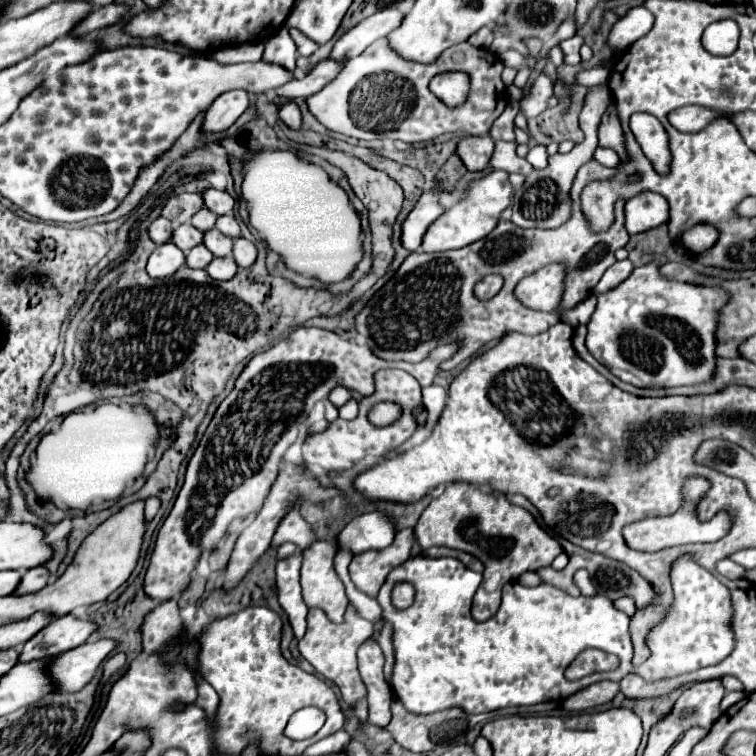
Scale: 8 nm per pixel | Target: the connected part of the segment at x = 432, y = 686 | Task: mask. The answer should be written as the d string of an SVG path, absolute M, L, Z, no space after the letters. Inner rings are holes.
M420 554L420 556L416 556L416 558L406 560L404 564L396 566L396 568L388 574L386 582L382 584L382 588L380 588L376 600L378 600L380 608L382 608L382 620L386 620L386 622L392 624L394 668L392 668L392 680L390 680L390 682L392 682L394 694L398 694L398 700L402 702L402 706L404 706L410 714L432 714L432 712L440 712L440 710L446 710L446 708L462 708L462 710L466 710L466 714L482 714L482 712L492 712L492 710L498 710L498 708L508 708L508 706L530 706L530 704L540 704L540 702L546 702L546 700L564 700L564 698L568 698L568 694L574 694L576 690L580 690L580 688L584 688L584 686L588 686L588 684L592 684L592 682L596 682L596 680L616 680L616 682L618 682L624 674L634 672L634 668L632 668L632 664L630 664L630 660L632 660L632 642L630 642L630 634L628 634L628 616L626 616L624 612L616 610L610 598L600 596L600 594L598 594L598 596L578 596L578 598L572 598L572 596L568 596L564 590L558 590L558 588L554 588L554 586L550 586L550 584L540 584L540 586L536 586L536 588L526 588L526 586L522 586L520 582L508 582L508 584L504 584L504 588L502 588L502 604L500 604L498 612L496 612L490 620L486 620L486 622L476 622L476 620L472 620L472 616L470 616L470 604L472 604L472 596L474 596L476 588L480 586L480 582L482 582L482 576L480 576L478 572L472 572L470 568L466 568L466 566L464 566L460 560L456 560L456 558L428 558L428 556L422 556L422 554ZM402 580L410 582L410 584L416 588L416 600L414 600L414 604L412 604L410 608L406 608L406 610L394 610L394 608L390 606L390 590L392 590L392 584L394 584L394 582L402 582ZM586 648L600 648L600 650L604 650L604 652L610 652L610 654L618 656L620 666L618 666L616 670L612 670L612 672L590 674L590 676L580 678L580 680L574 680L574 682L566 680L566 676L564 676L566 666L578 656L578 652L582 652L582 650L586 650Z

